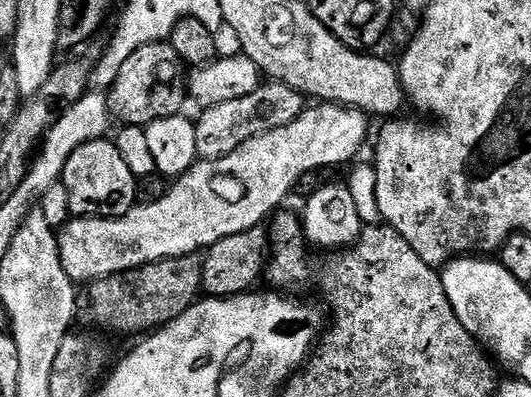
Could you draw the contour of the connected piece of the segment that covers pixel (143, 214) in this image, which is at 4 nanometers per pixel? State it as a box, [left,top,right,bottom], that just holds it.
[57,104,371,284]

